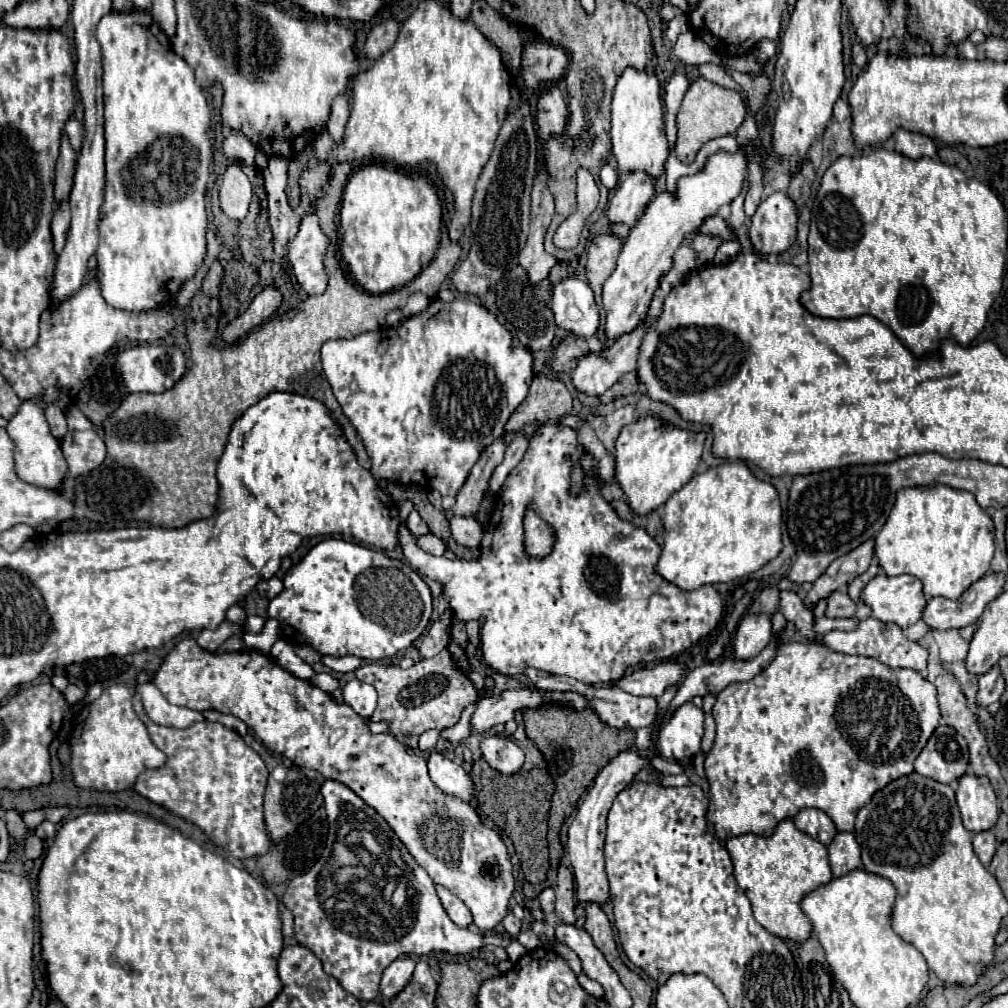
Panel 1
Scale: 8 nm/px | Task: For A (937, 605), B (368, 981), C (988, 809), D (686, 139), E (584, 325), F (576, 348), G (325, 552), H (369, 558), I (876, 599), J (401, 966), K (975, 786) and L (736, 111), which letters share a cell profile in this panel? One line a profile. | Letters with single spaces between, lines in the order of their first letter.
A
B
C K
D L
E
F
G H
I
J

